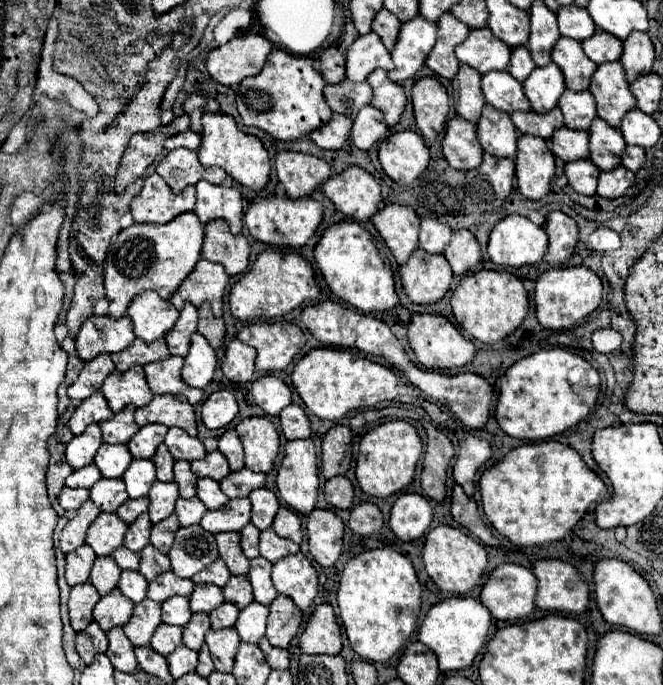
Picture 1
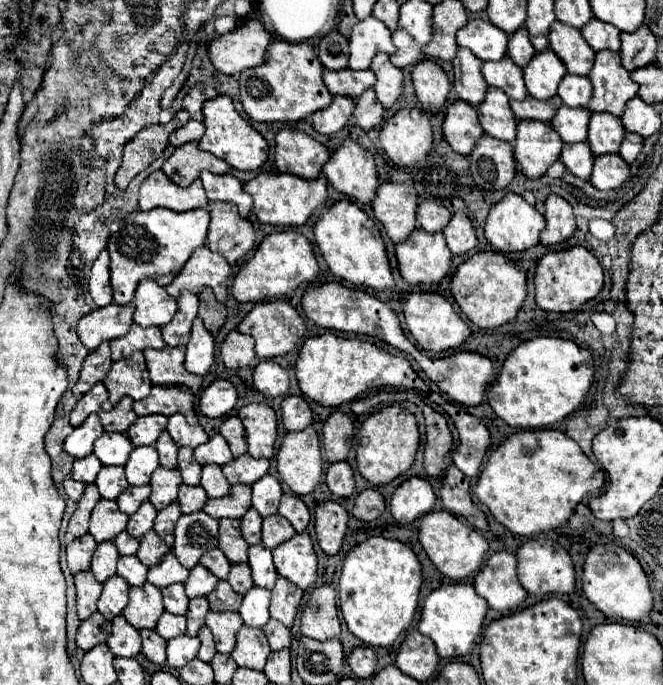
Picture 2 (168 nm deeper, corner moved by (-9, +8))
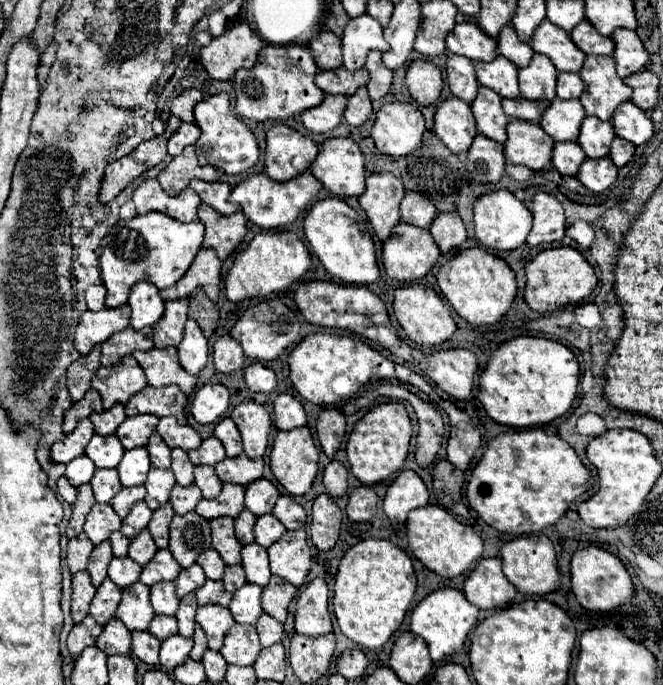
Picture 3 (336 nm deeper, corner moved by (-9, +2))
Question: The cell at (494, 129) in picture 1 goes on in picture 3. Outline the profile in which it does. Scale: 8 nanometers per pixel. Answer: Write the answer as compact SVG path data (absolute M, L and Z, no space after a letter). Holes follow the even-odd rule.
M480 87L476 101L472 101L470 107L472 107L474 119L476 119L478 131L492 141L504 143L508 117L504 115L500 101L502 101L502 97L496 91L492 91L488 87Z

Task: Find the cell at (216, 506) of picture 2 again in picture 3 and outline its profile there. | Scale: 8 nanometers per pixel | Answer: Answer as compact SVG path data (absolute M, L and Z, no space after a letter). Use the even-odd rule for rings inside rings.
M224 483L222 491L214 499L202 499L194 511L202 515L204 519L216 519L216 517L238 517L238 513L244 509L244 485L230 485Z

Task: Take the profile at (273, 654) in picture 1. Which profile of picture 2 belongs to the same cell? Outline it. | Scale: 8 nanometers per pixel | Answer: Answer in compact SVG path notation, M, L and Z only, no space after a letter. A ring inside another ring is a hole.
M270 619L264 625L264 633L268 637L268 643L272 647L272 651L280 651L280 649L288 649L292 643L292 633L288 627L284 627L280 621Z

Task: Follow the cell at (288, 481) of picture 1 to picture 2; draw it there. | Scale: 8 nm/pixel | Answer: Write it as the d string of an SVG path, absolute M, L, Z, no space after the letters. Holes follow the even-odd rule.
M306 427L304 431L284 435L282 445L276 453L278 473L296 495L308 495L320 483L320 455L320 441L314 427Z

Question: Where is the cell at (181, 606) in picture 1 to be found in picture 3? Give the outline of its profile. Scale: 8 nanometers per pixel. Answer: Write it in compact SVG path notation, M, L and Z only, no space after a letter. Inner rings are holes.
M156 583L150 587L150 603L156 613L162 615L176 615L178 597L174 583Z

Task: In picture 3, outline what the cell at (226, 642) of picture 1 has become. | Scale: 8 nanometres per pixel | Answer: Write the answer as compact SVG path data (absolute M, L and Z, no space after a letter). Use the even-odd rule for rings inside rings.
M202 605L196 611L196 621L202 625L208 637L208 647L218 651L222 647L226 631L234 625L232 613L226 607L220 605Z

